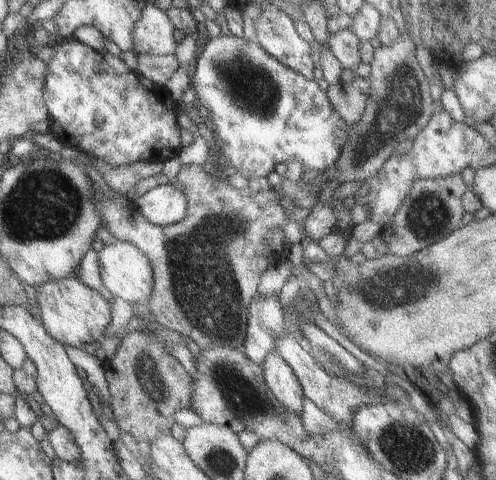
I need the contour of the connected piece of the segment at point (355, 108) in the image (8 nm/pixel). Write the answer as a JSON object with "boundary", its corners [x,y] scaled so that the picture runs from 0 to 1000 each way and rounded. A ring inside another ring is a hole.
{"boundary":[[[722,158],[706,171],[683,169],[657,185],[669,227],[702,260],[722,252],[734,231],[744,194],[744,169]]]}

